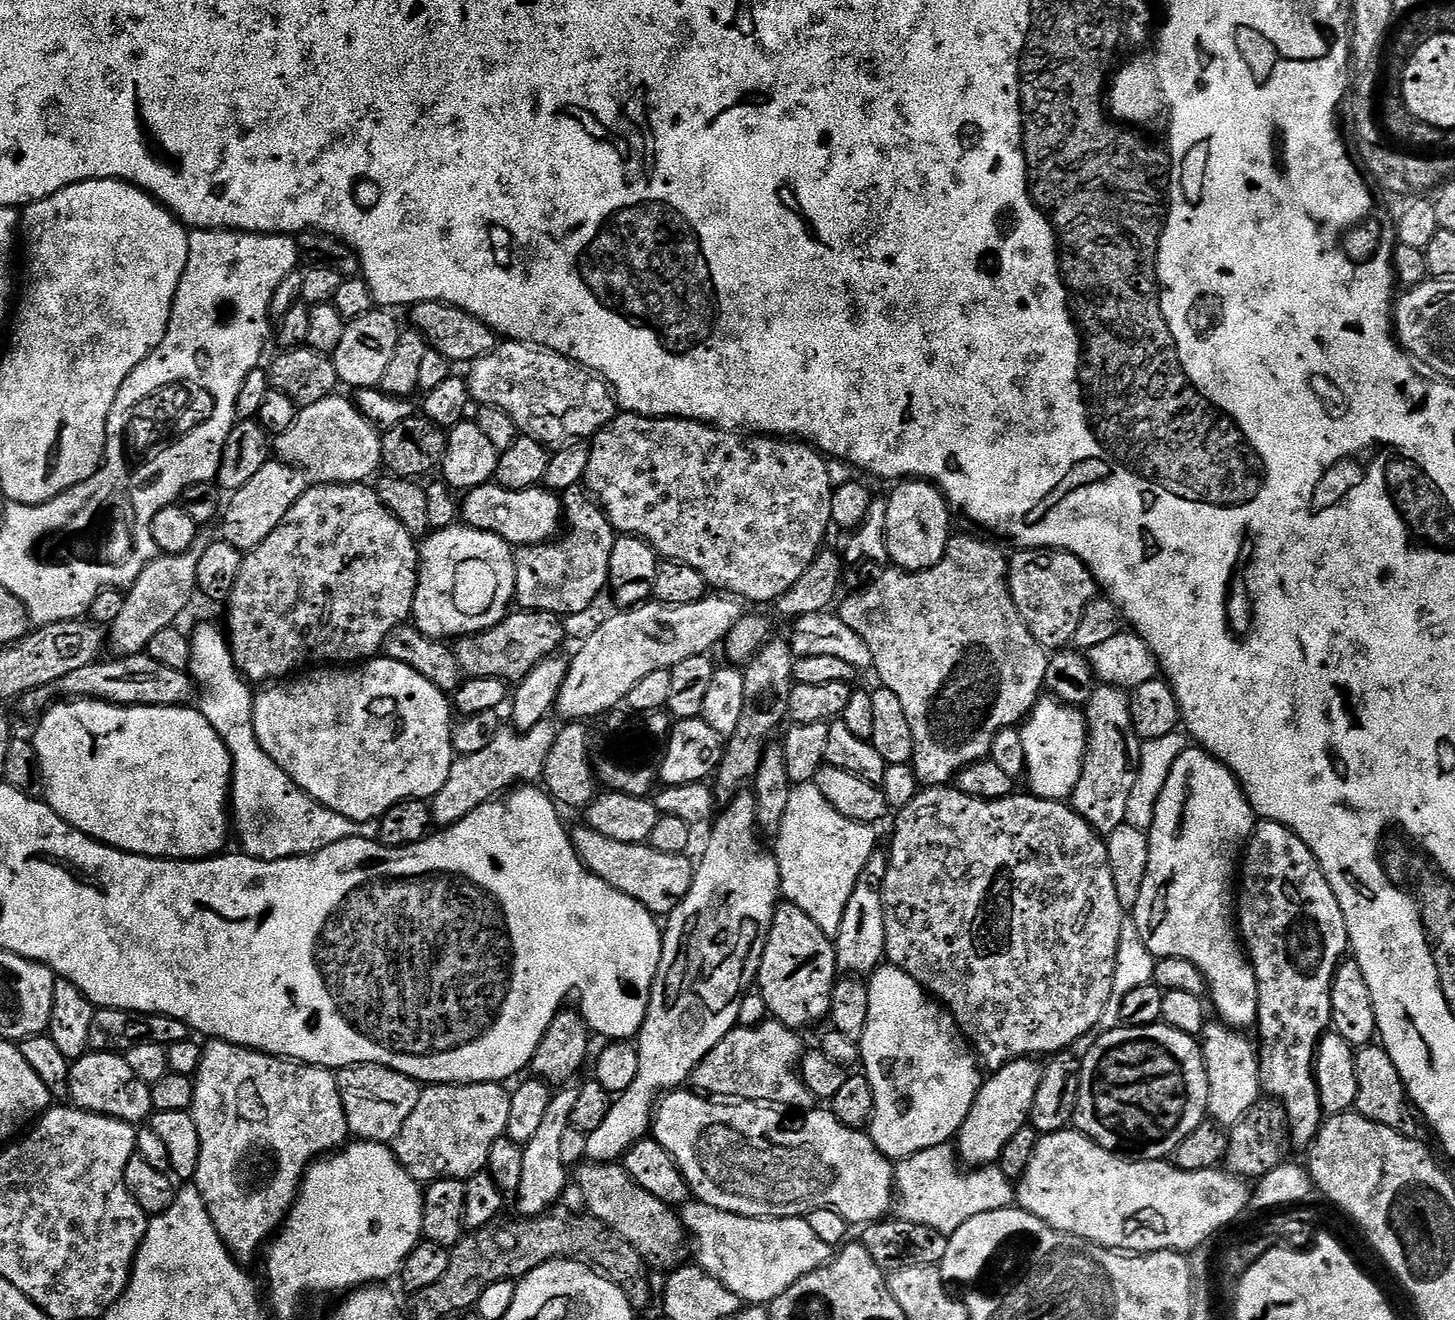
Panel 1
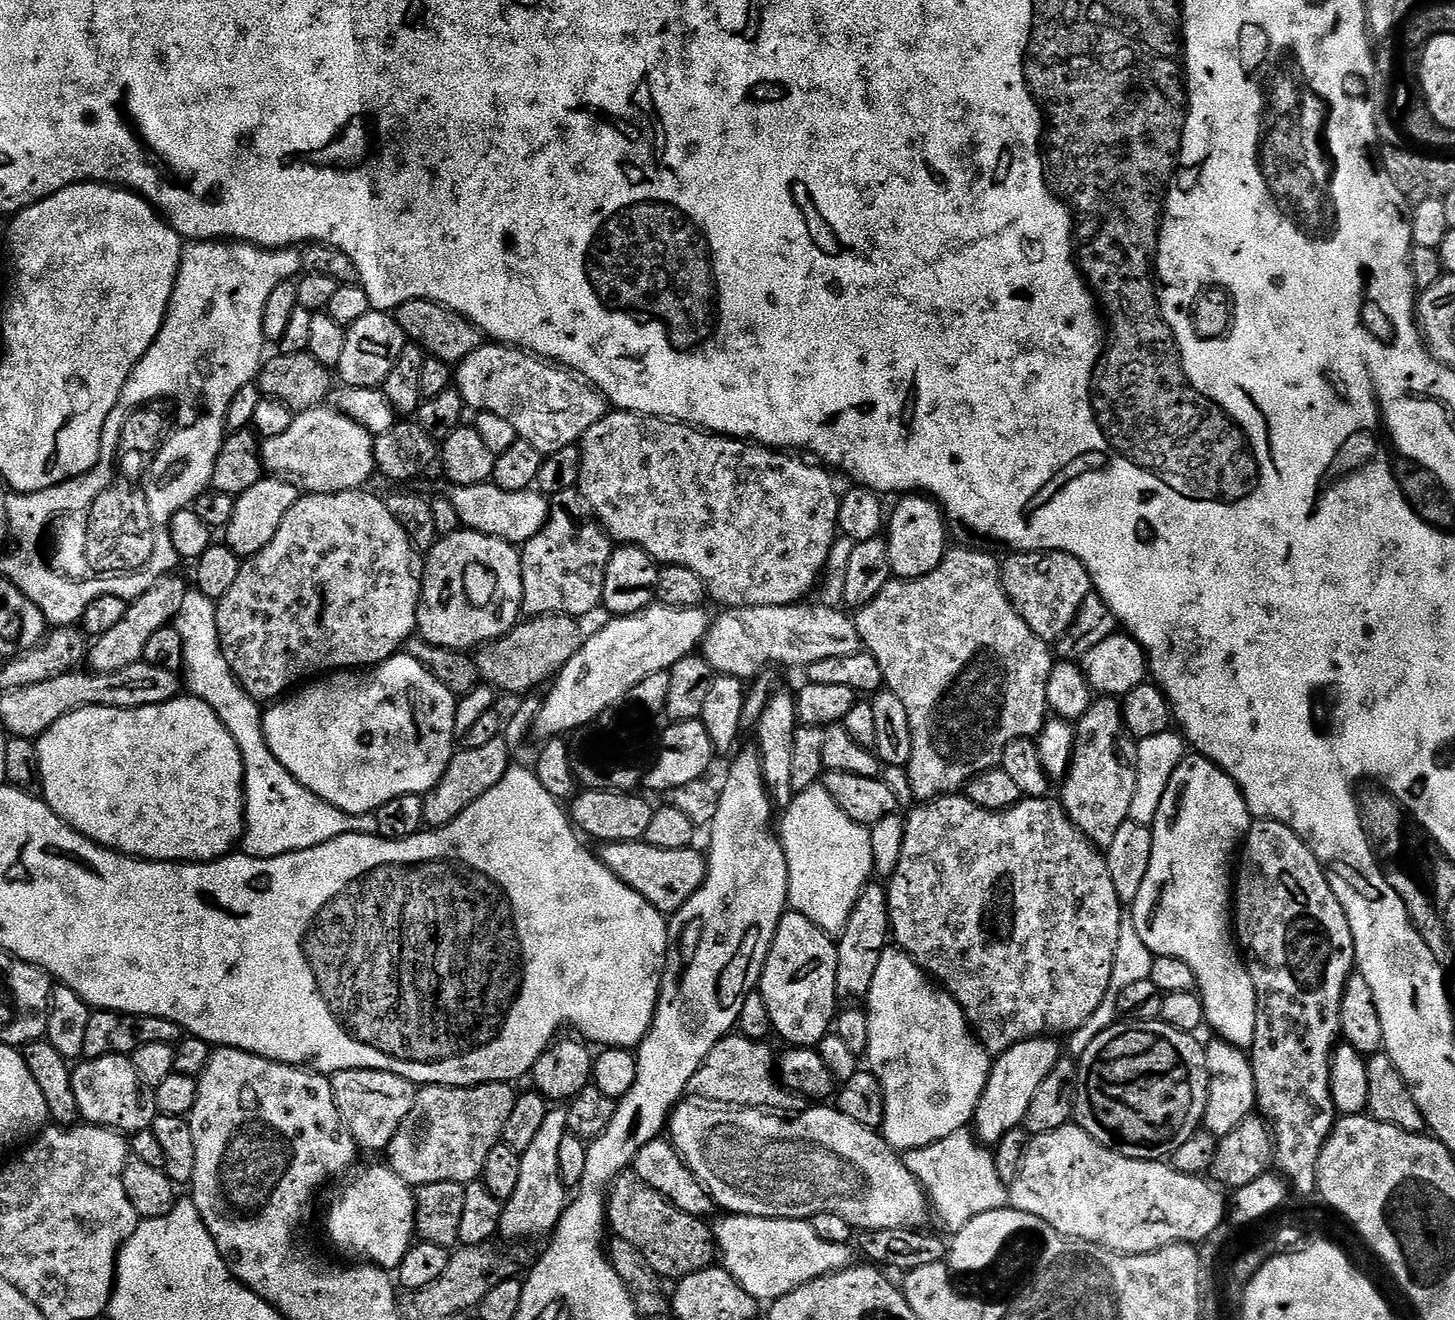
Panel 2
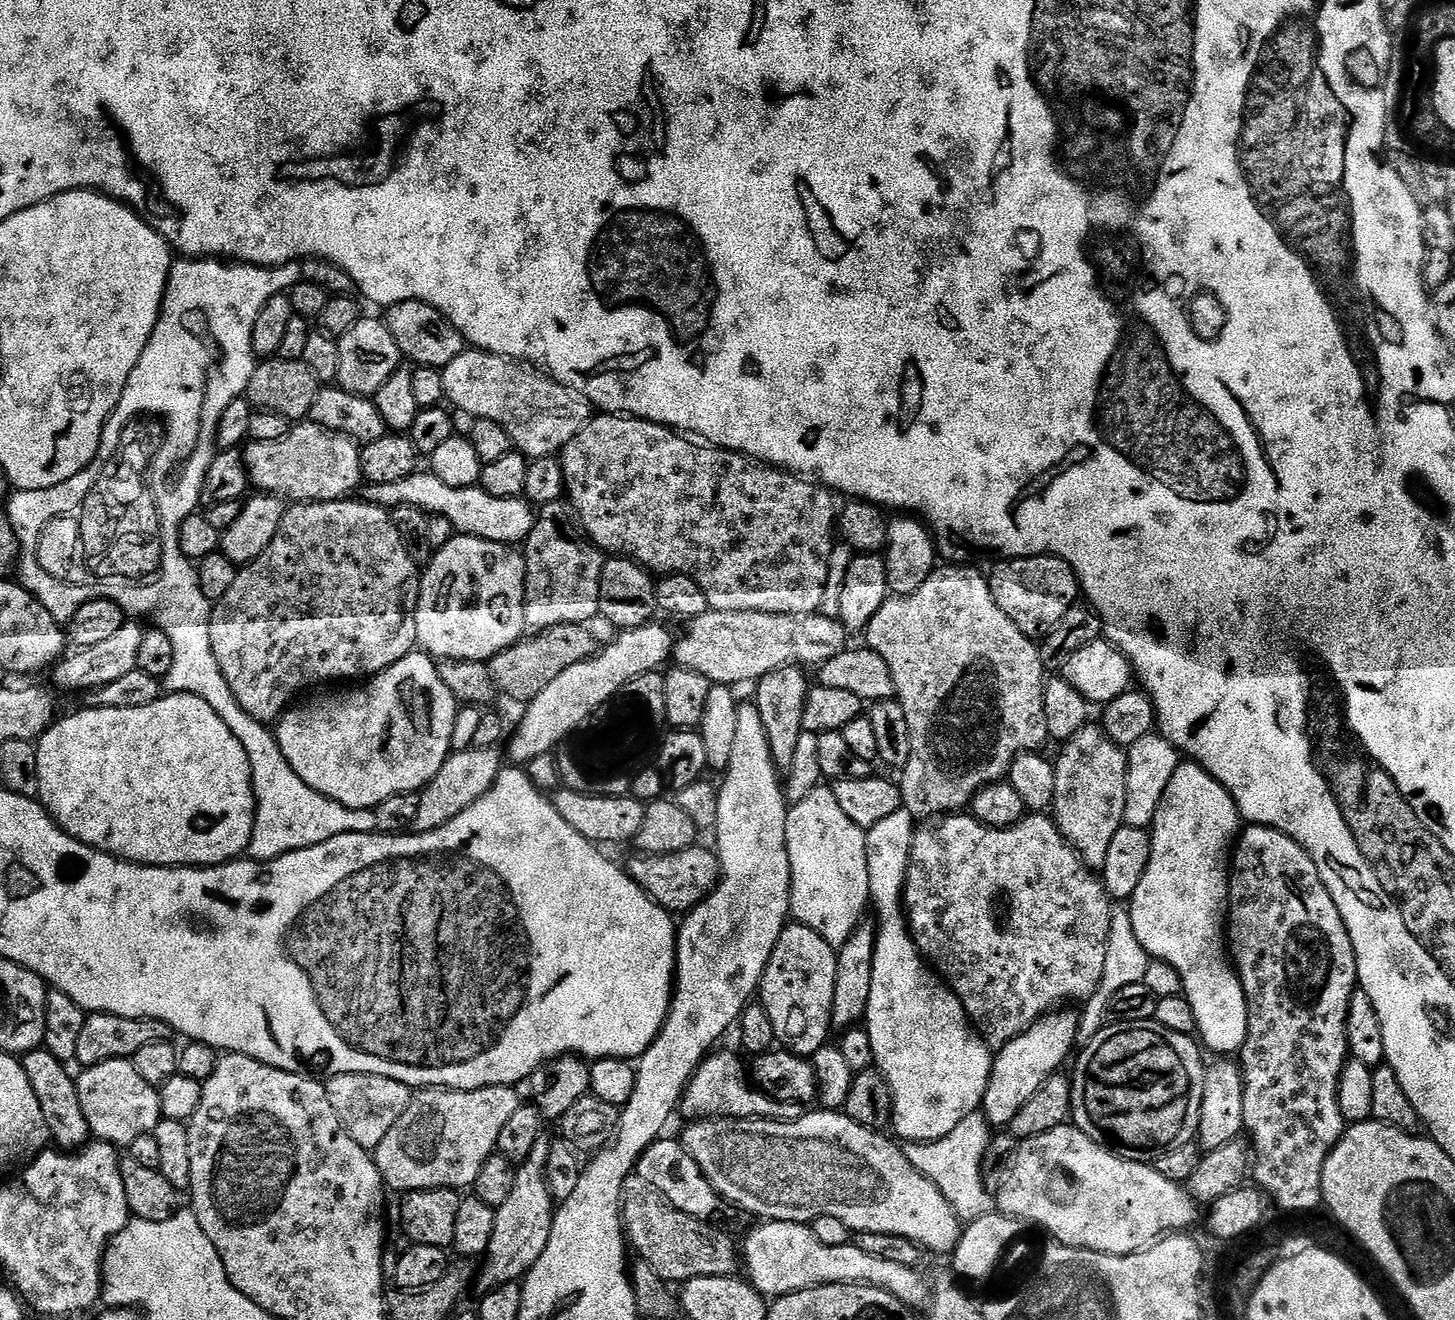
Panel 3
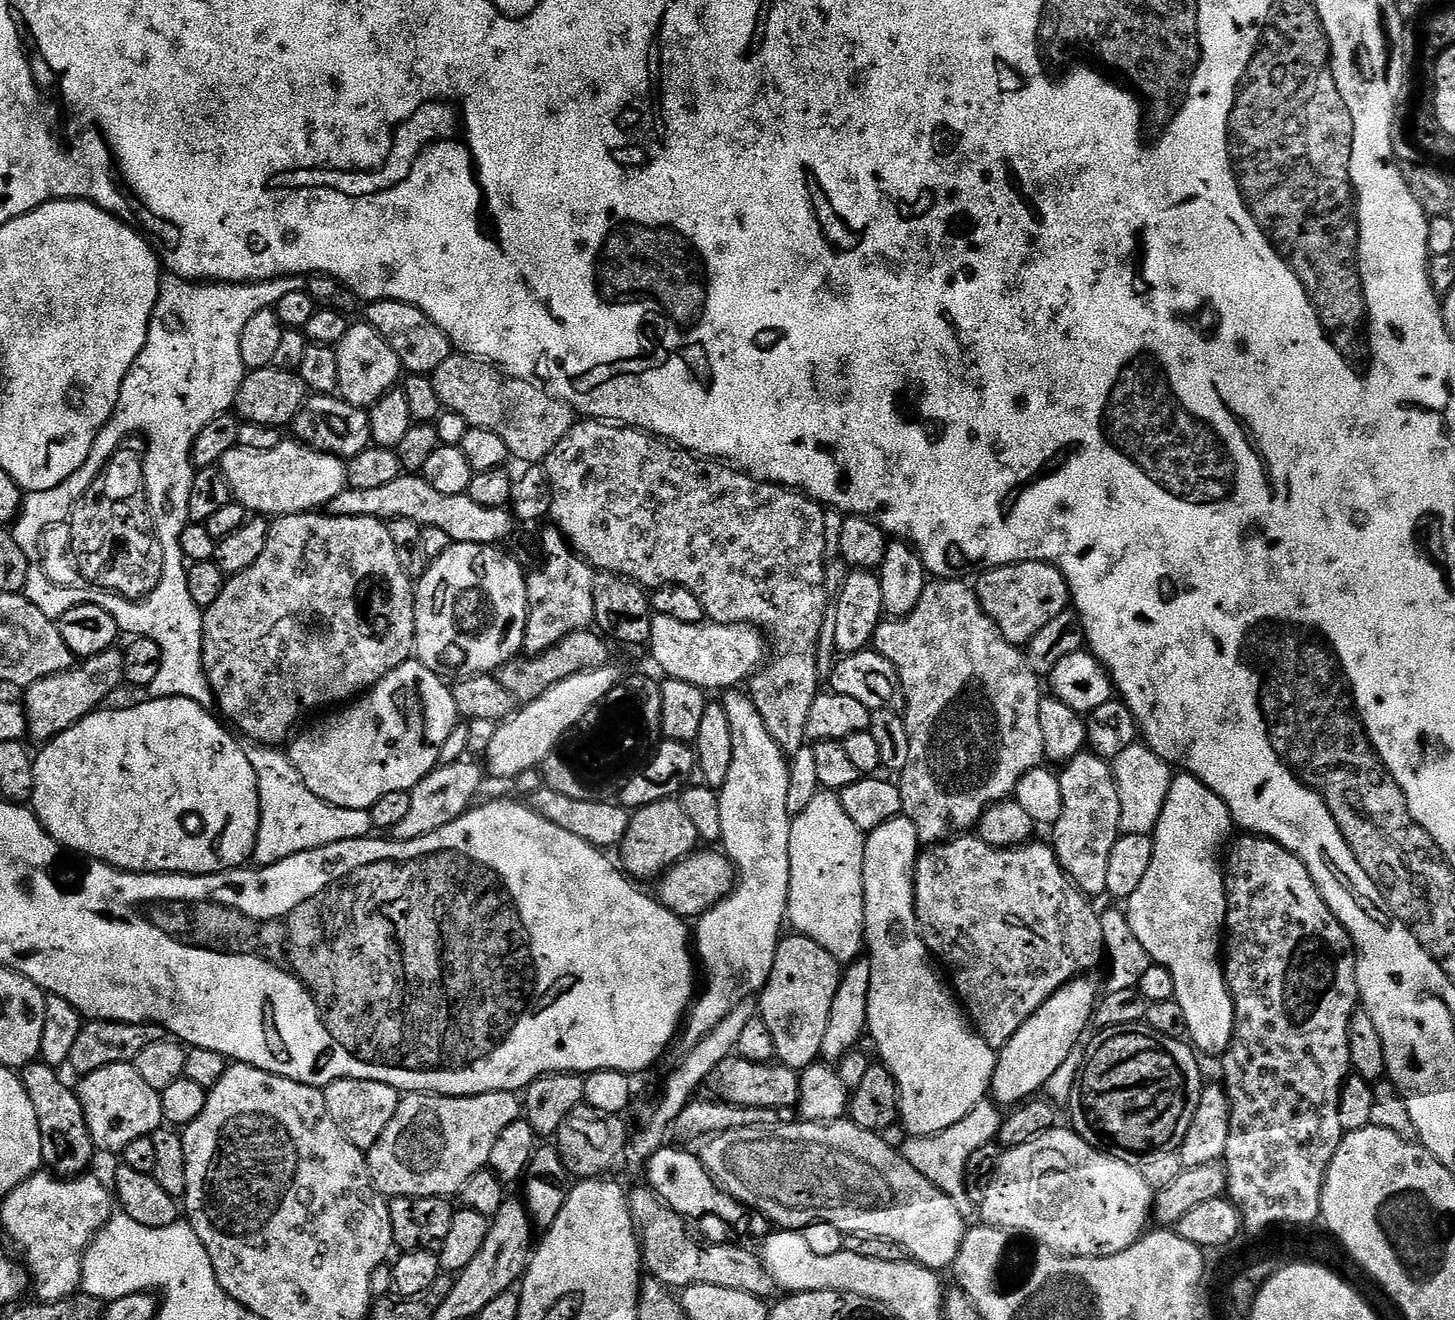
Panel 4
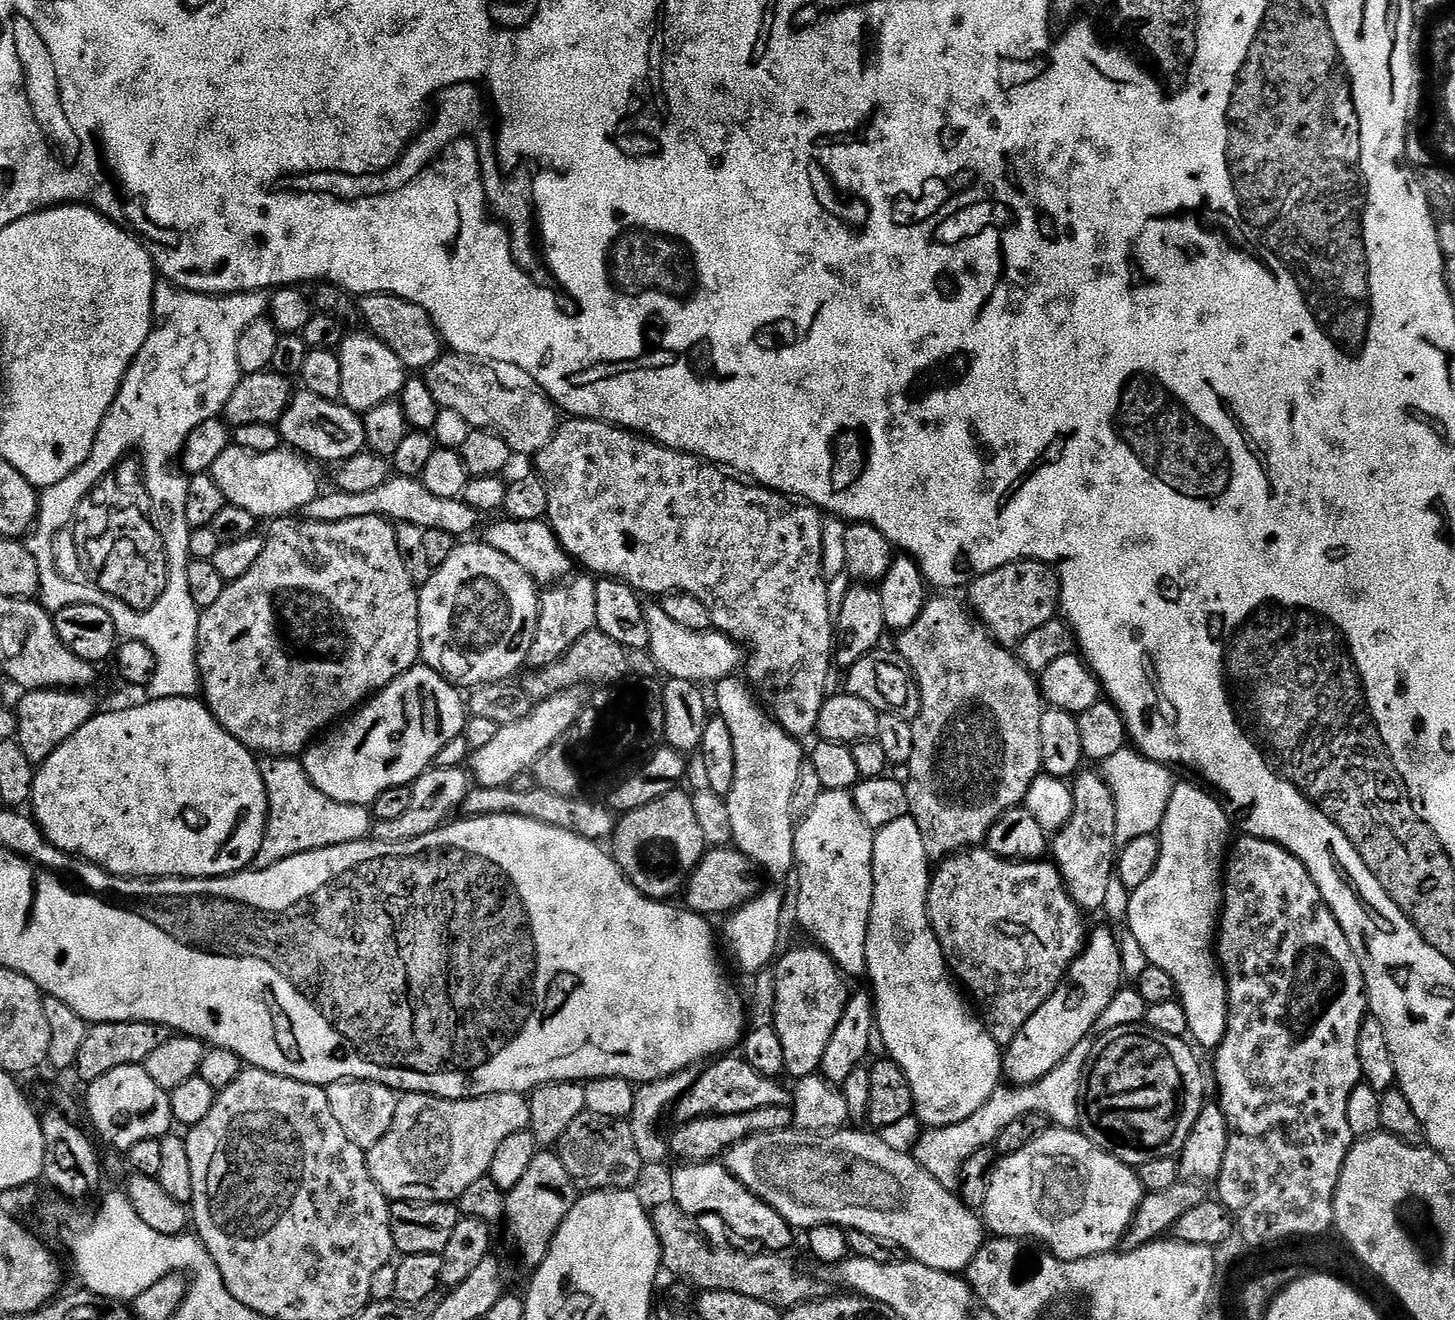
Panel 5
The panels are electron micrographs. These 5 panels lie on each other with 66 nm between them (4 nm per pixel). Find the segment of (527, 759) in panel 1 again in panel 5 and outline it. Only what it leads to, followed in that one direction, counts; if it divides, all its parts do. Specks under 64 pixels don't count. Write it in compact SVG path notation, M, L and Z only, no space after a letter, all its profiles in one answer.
M440 767L429 768L410 785L412 797L410 798L410 806L406 809L406 814L401 814L399 818L375 821L375 839L387 844L410 842L414 838L422 838L426 834L430 834L445 822L453 819L452 812L458 812L461 809L470 791L470 776L465 769L464 773L460 768Z

